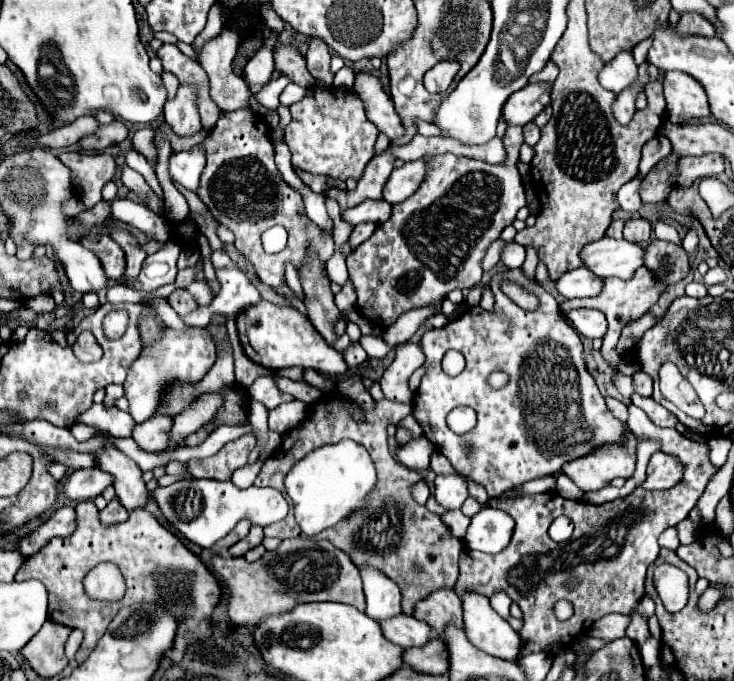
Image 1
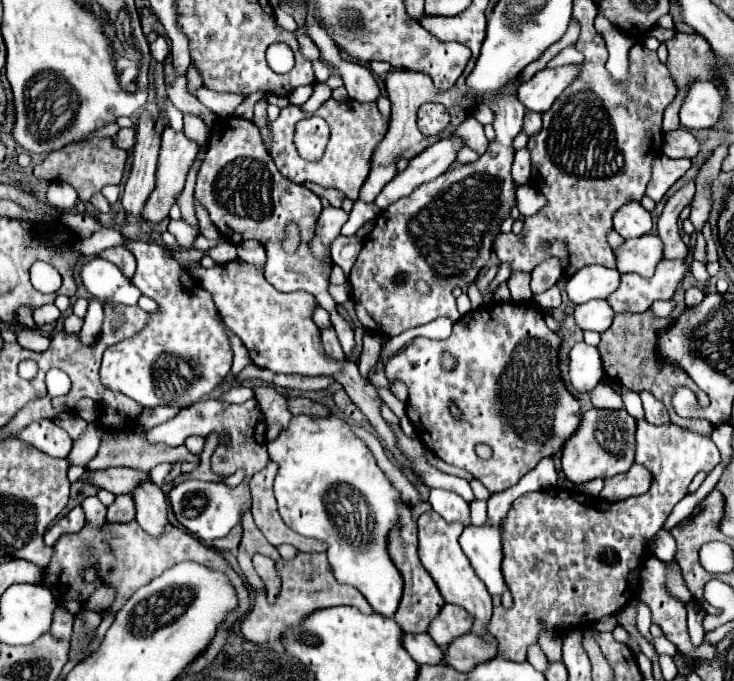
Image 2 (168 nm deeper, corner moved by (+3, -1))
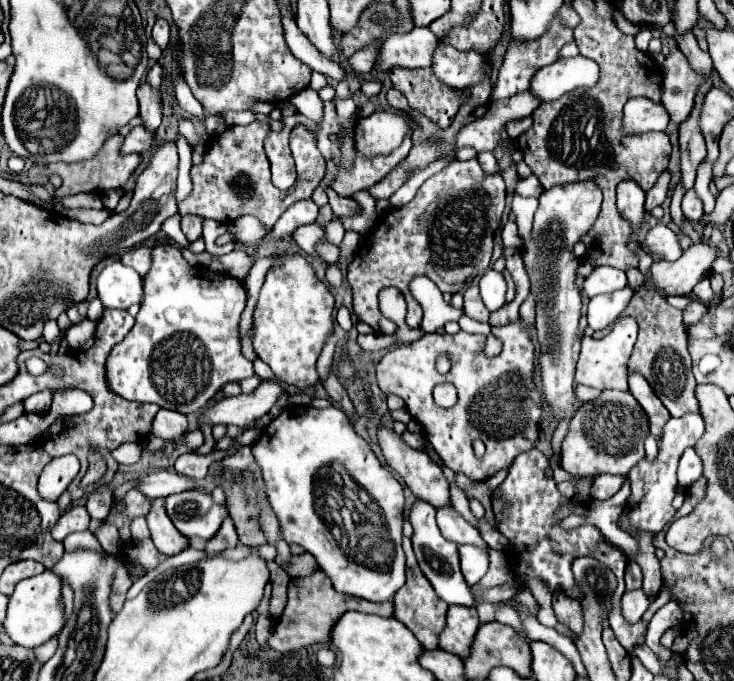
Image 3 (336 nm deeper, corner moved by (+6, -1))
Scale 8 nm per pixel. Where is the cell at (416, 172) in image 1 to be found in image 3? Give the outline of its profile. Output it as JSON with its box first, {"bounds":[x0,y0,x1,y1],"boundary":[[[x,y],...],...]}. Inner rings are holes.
{"bounds":[456,90,540,152],"boundary":[[[528,90],[516,94],[516,96],[508,98],[508,100],[492,102],[486,116],[478,118],[476,122],[472,122],[472,124],[468,124],[468,126],[464,126],[460,130],[456,150],[462,148],[462,146],[472,146],[478,152],[494,150],[502,140],[502,132],[504,132],[506,122],[526,118],[538,106],[540,106],[540,98],[536,98]]]}

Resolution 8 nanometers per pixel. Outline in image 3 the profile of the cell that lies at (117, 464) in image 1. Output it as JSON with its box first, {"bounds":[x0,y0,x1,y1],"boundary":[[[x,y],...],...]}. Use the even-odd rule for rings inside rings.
{"bounds":[146,498,190,556],"boundary":[[[158,498],[152,504],[152,512],[146,516],[148,520],[148,528],[152,534],[152,542],[156,544],[156,548],[166,554],[166,556],[176,556],[182,550],[186,550],[190,546],[188,538],[182,536],[176,526],[168,520],[168,514],[164,512],[164,500]]]}

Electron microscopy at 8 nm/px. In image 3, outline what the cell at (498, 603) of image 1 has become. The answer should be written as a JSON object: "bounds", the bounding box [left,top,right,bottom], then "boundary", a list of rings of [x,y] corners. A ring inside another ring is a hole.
{"bounds":[458,546,488,586],"boundary":[[[460,546],[458,554],[460,554],[460,570],[464,574],[464,580],[468,582],[468,586],[478,584],[488,570],[488,552],[472,546]]]}

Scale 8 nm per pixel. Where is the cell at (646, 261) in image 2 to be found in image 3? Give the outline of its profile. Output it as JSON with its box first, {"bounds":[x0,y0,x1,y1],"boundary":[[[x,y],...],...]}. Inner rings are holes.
{"bounds":[644,222,682,260],"boundary":[[[658,222],[646,236],[644,244],[648,246],[648,250],[660,254],[664,260],[676,260],[682,256],[682,248],[678,242],[678,236],[662,222]]]}

